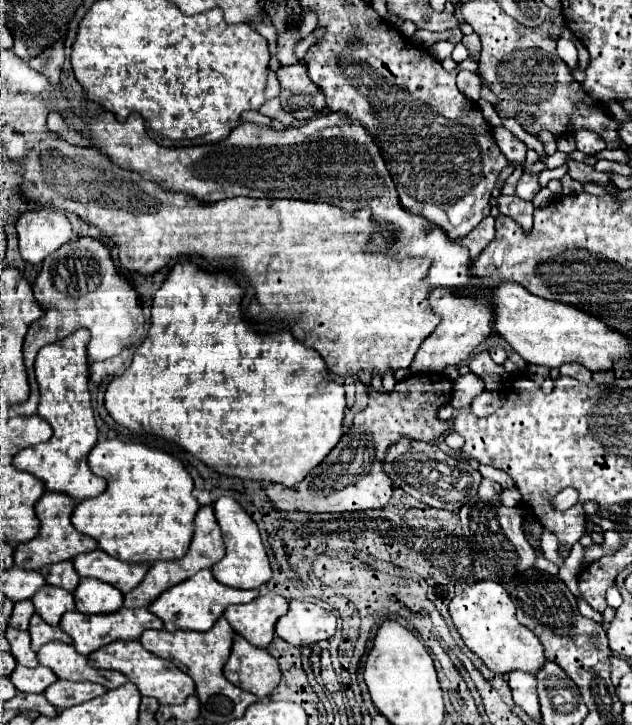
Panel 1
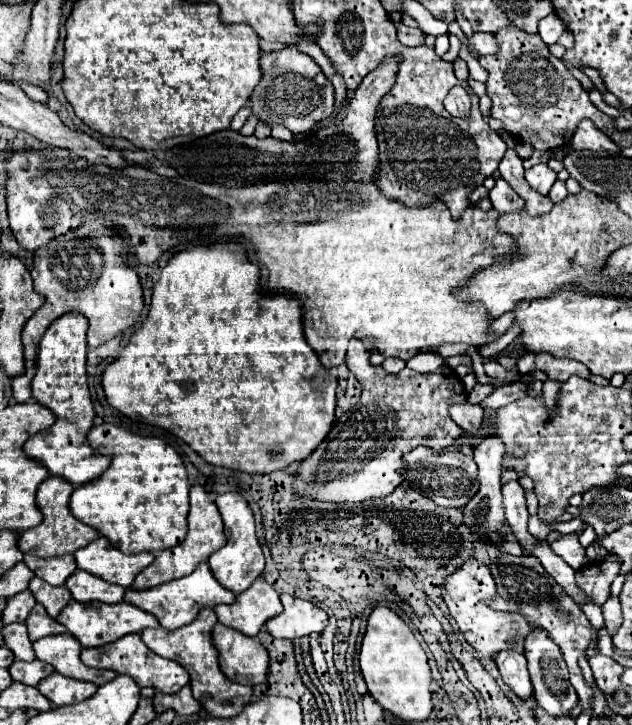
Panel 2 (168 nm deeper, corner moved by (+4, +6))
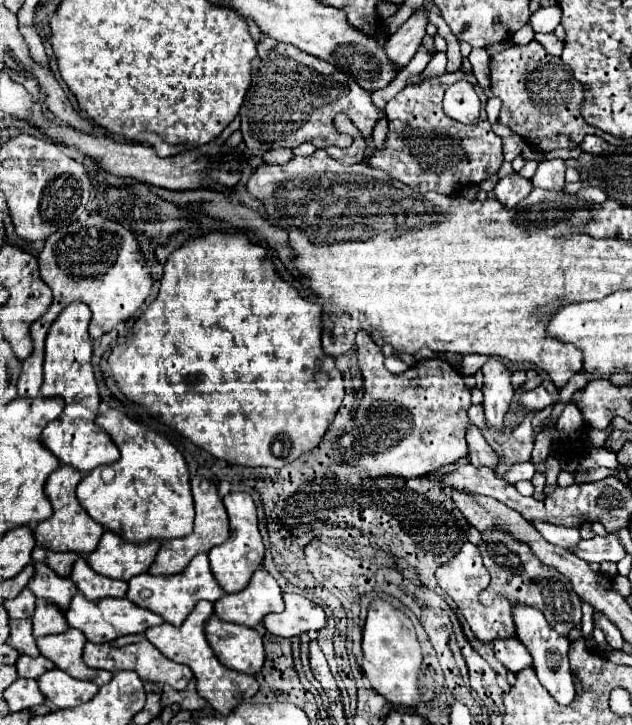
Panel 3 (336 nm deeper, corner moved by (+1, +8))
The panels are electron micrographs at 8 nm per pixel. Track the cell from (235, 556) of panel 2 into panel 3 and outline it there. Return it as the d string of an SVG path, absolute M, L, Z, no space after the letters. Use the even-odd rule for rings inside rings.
M231 492L223 498L223 502L225 502L225 508L227 508L227 514L231 520L231 536L223 544L211 548L209 562L211 562L211 570L213 570L213 576L219 582L219 586L231 594L231 592L239 592L247 586L251 574L263 564L265 548L263 548L263 542L261 542L261 536L257 530L257 510L255 510L253 498L245 492Z

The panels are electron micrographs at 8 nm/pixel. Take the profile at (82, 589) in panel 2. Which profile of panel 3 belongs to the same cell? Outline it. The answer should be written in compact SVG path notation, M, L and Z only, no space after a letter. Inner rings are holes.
M81 556L71 572L71 580L77 584L77 588L85 594L87 600L101 600L107 596L125 596L127 582L125 580L113 580L107 576L97 574L89 564L87 558Z

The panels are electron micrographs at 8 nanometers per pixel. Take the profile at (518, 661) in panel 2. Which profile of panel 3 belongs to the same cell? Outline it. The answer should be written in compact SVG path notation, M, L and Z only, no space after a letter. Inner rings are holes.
M511 636L511 638L497 638L493 640L495 646L495 656L497 660L511 672L519 672L527 666L531 666L531 654L527 652L527 648L523 646L523 642L519 642L519 638Z

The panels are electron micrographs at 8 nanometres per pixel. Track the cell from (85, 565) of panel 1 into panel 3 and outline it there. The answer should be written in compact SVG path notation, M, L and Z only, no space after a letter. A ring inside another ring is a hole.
M107 530L101 536L97 550L87 556L87 562L97 574L115 580L131 580L133 576L149 570L159 546L159 540L135 544Z

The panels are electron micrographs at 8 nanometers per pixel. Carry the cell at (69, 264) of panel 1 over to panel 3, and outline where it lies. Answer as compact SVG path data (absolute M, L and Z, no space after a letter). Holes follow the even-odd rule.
M89 214L87 218L51 234L51 238L47 238L45 242L43 252L39 254L39 270L43 282L53 290L53 302L49 310L31 324L33 352L31 358L23 360L23 370L17 384L19 396L25 398L39 396L39 388L43 382L45 334L67 304L71 304L73 300L81 300L91 308L93 316L89 324L89 334L91 338L99 338L105 332L113 330L119 322L125 322L137 310L141 310L153 286L153 276L135 234L123 224L101 214Z

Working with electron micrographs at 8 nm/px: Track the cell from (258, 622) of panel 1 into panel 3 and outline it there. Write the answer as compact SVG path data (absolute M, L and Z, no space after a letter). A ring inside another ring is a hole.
M257 568L245 590L237 594L223 594L215 602L215 614L233 624L255 628L267 614L283 610L283 592L275 578Z

